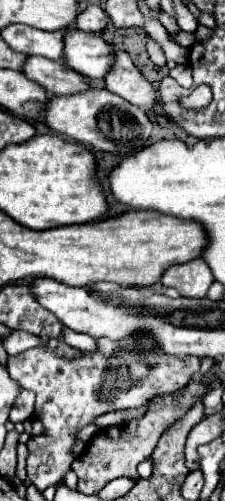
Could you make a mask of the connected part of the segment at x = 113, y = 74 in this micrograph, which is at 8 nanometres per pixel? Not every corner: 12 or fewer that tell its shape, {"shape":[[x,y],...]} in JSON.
{"shape":[[114,47],[106,89],[142,107],[154,105],[154,89],[128,53]]}

